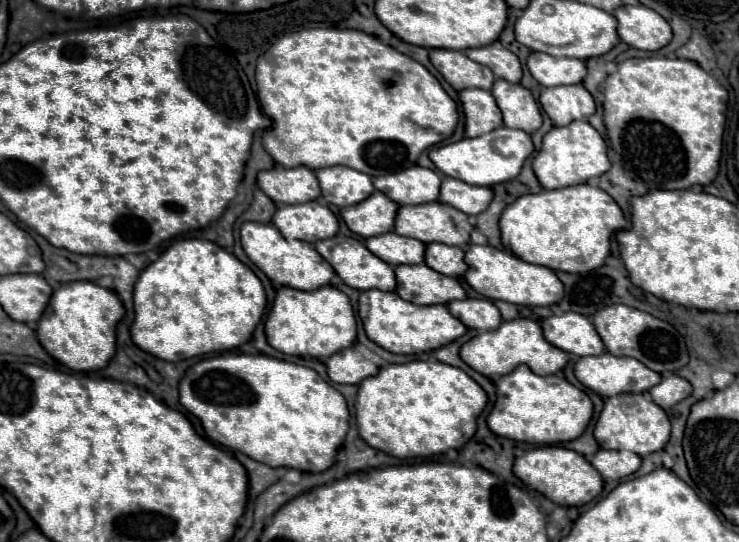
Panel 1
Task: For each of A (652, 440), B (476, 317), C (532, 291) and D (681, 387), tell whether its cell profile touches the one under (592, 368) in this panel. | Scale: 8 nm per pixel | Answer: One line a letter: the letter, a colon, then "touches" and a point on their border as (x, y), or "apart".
A: touches (625, 392)
B: apart
C: apart
D: touches (653, 386)

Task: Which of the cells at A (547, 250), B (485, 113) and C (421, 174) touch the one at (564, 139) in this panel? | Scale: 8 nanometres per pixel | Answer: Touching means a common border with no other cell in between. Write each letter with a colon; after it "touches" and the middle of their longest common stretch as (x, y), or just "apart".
A: touches (559, 188)
B: apart
C: apart

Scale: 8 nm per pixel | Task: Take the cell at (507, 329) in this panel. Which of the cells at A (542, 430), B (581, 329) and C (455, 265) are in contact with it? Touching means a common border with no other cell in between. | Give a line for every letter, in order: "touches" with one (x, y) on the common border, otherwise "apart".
A: touches (530, 370)
B: touches (554, 345)
C: apart

